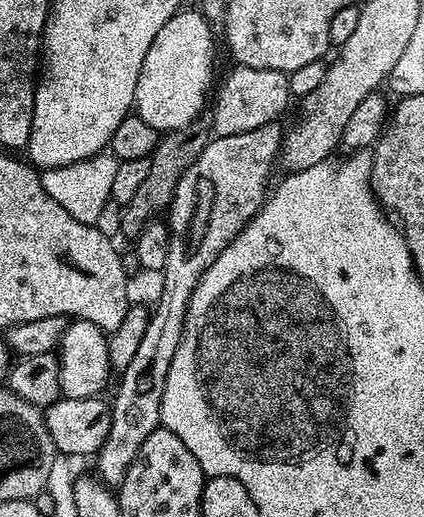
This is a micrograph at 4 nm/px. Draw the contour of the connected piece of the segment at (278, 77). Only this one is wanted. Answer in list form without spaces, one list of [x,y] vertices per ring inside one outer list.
[[[236,65],[226,78],[221,91],[216,91],[211,115],[211,126],[218,136],[246,133],[259,126],[272,124],[292,99],[288,73],[273,70],[257,70],[254,67]]]

